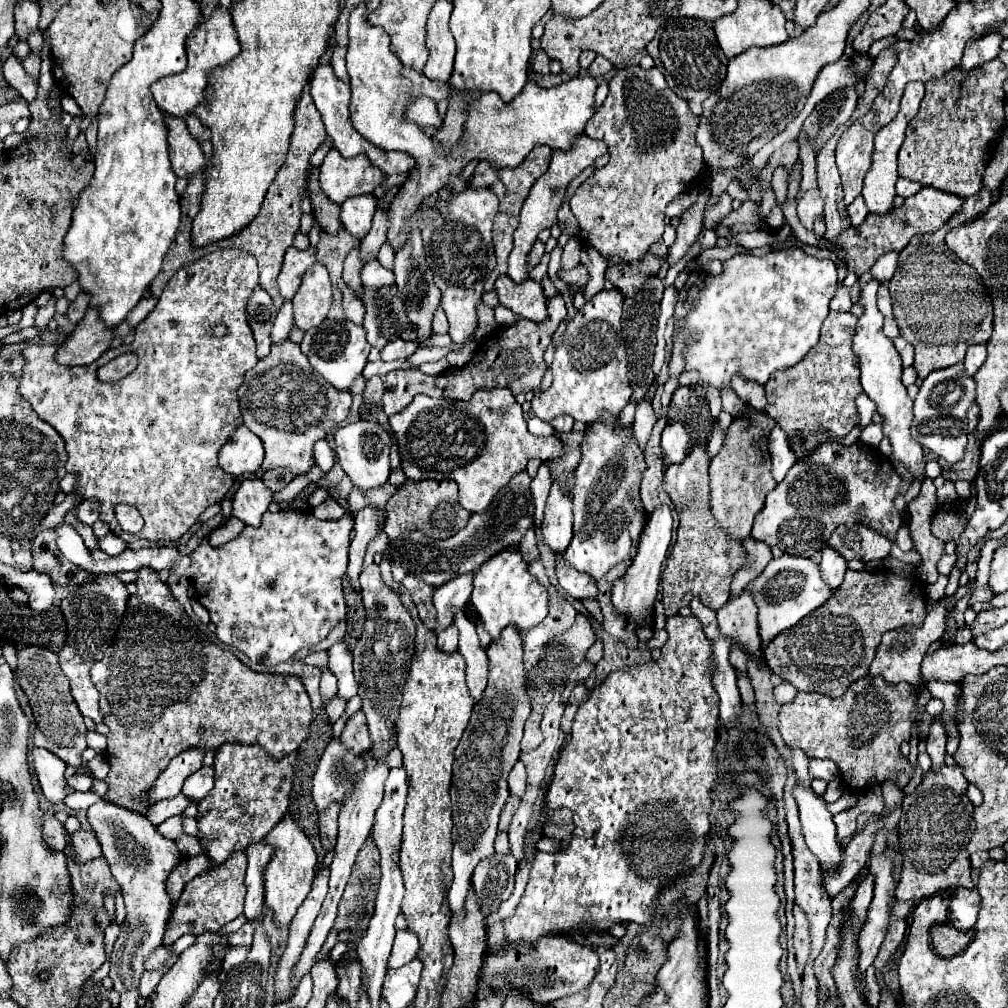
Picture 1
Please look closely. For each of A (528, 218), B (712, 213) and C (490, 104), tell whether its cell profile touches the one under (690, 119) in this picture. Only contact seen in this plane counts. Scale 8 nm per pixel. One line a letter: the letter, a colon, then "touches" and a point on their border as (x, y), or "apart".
A: touches (598, 139)
B: apart
C: touches (590, 119)

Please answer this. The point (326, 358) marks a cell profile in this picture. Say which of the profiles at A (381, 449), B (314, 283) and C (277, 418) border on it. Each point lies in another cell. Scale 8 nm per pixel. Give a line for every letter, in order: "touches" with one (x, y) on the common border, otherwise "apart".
A: apart
B: touches (313, 327)
C: touches (318, 373)

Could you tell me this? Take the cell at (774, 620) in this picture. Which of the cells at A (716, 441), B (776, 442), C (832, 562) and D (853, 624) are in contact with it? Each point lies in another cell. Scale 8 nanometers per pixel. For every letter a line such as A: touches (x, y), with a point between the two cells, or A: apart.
A: apart
B: apart
C: touches (824, 580)
D: touches (801, 619)

